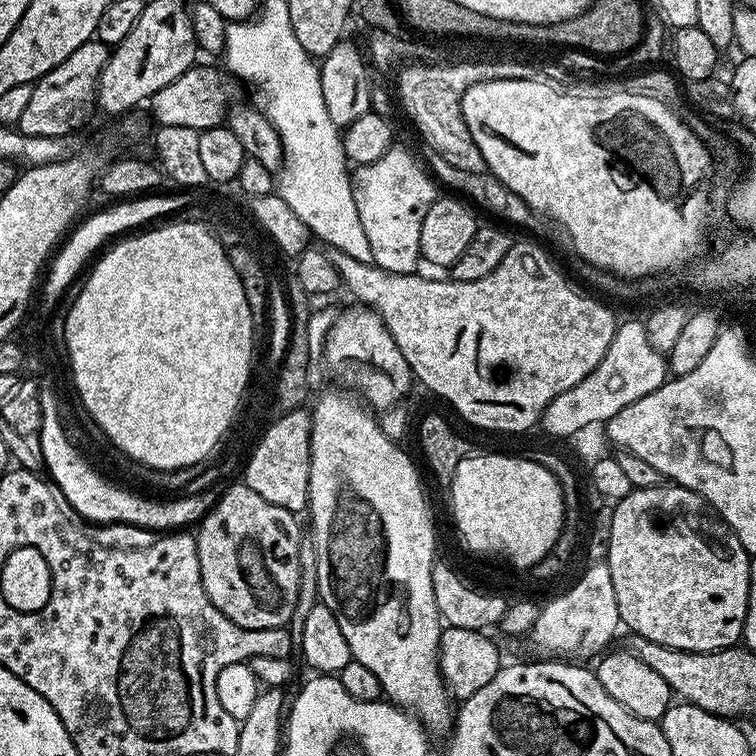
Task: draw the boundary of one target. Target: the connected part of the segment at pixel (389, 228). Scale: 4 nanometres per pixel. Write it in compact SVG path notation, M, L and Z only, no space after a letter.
M393 146L388 149L378 162L359 165L351 173L354 206L358 206L358 222L362 222L362 230L366 234L366 242L370 242L367 255L377 268L394 274L412 274L422 264L420 255L420 239L422 238L422 218L430 210L430 206L438 199L436 184L424 173L424 168L404 148Z

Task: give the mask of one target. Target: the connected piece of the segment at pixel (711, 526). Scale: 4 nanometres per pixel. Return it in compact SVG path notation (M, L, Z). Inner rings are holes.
M679 486L633 488L630 494L626 494L626 498L615 501L606 563L610 570L610 578L614 582L614 598L618 602L620 623L625 629L629 628L627 630L629 633L646 638L650 642L658 642L664 648L677 648L683 652L722 652L731 649L731 644L741 643L750 594L750 570L753 565L748 561L749 552L744 549L742 542L738 542L734 533L724 530L721 536L716 536L715 523L717 524L717 521L714 519L712 505L707 500L703 500L697 492Z

